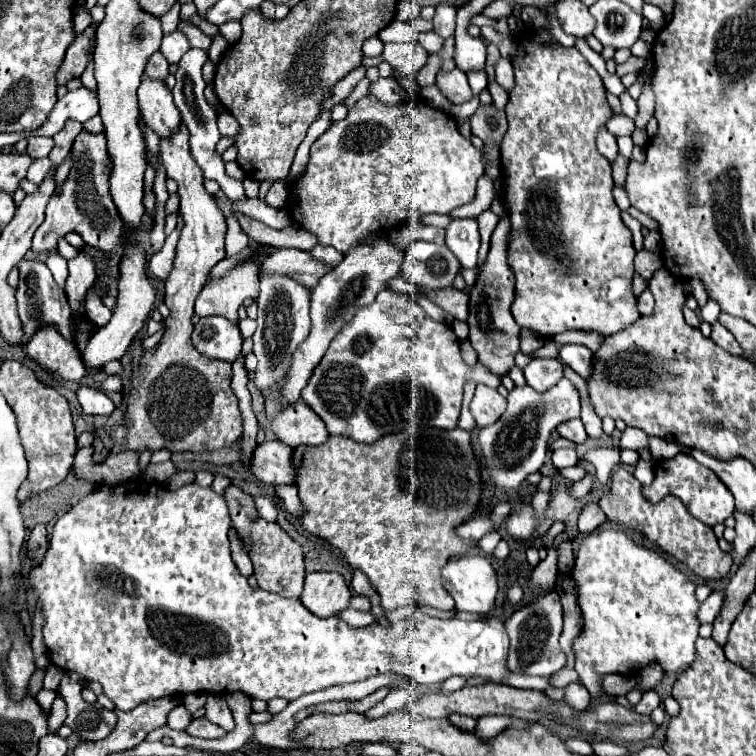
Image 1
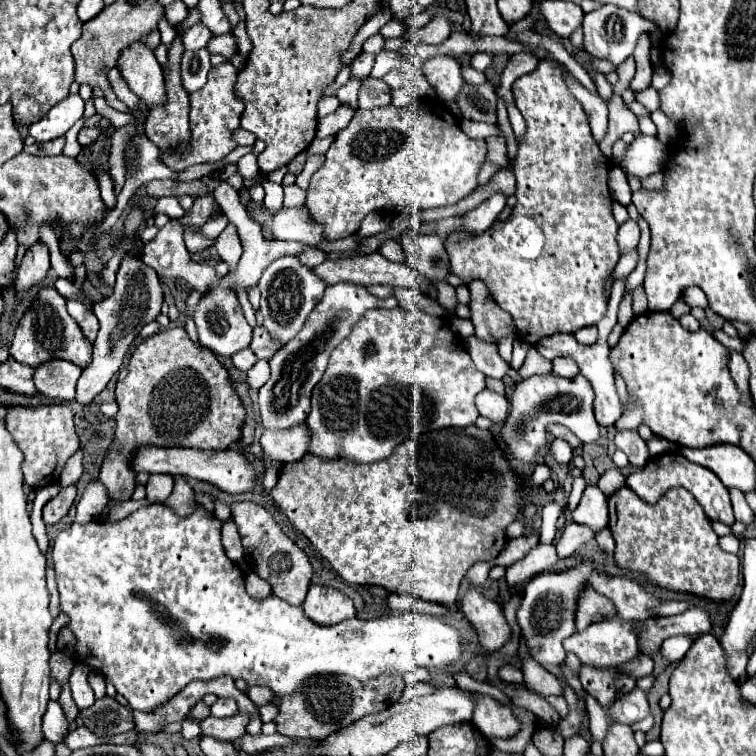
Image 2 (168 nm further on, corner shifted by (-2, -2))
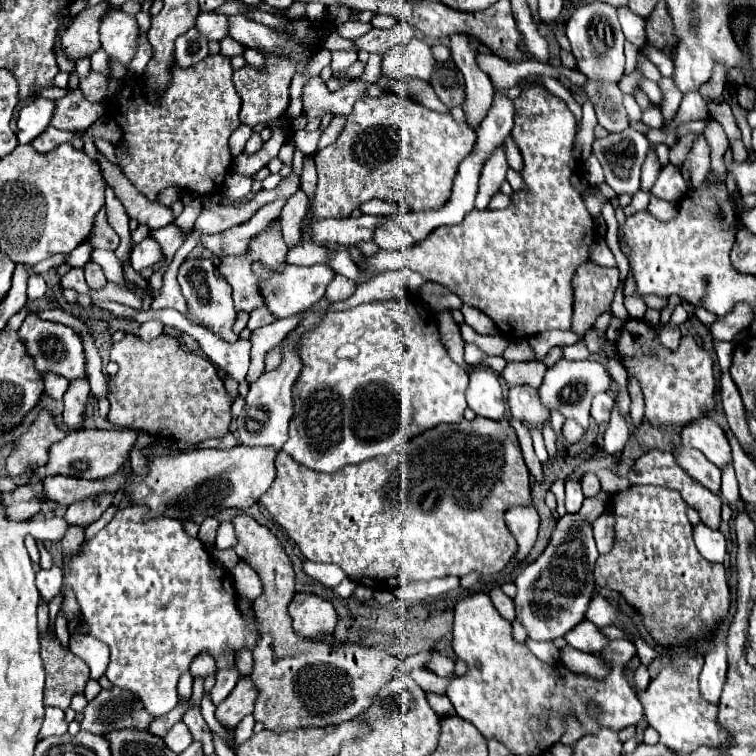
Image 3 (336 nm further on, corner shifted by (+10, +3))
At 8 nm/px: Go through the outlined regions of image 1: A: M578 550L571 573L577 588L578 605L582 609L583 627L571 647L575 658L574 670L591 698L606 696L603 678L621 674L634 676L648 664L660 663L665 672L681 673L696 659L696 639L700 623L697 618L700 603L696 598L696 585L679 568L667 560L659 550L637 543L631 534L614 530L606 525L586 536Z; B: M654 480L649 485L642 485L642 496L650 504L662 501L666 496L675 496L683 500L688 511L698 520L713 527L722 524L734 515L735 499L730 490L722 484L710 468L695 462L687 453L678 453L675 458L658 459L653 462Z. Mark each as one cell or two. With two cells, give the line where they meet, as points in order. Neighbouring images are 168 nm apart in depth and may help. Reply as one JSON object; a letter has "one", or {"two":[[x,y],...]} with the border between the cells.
{"A":"one","B":"one"}

